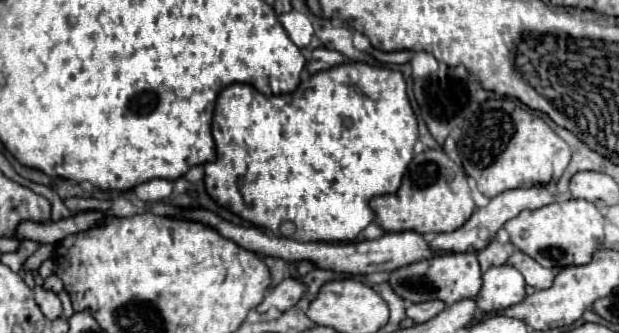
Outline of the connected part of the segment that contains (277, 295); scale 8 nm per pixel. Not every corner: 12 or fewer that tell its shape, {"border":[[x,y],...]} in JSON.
{"border":[[286,278],[272,288],[258,314],[290,310],[304,294],[302,280]]}

